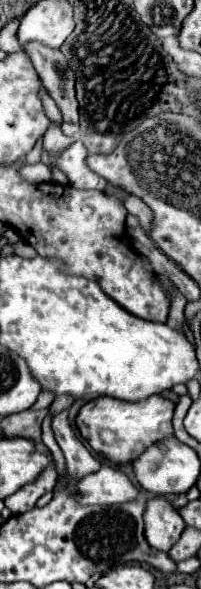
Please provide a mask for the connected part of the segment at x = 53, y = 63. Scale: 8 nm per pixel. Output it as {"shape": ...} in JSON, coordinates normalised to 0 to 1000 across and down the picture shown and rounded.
{"shape":[[[149,73],[119,83],[159,100],[209,144],[239,151],[239,161],[279,171],[308,202],[328,209],[388,209],[388,168],[368,148],[378,127],[338,97],[308,87],[219,80],[199,73]]]}

